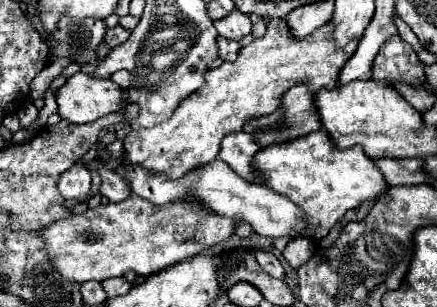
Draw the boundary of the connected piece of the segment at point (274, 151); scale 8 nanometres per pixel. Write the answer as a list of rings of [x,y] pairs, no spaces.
[[[325,129],[301,135],[287,143],[263,147],[255,157],[255,169],[263,173],[261,183],[289,197],[305,211],[309,221],[307,233],[315,241],[323,239],[349,209],[357,209],[367,201],[377,201],[391,189],[383,173],[377,165],[373,165],[373,159],[367,157],[365,151],[359,147],[339,151]]]

